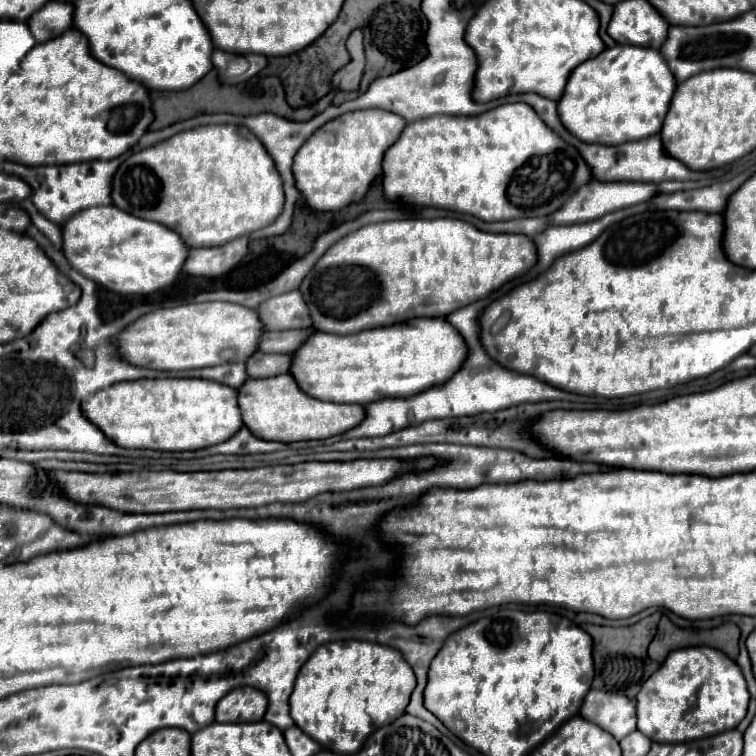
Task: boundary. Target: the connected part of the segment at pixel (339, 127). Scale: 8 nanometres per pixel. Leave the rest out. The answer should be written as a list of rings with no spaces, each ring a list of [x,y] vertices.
[[[383,109],[345,113],[317,129],[297,151],[293,175],[297,191],[313,211],[339,211],[365,197],[371,181],[381,175],[385,151],[399,139],[405,119]]]

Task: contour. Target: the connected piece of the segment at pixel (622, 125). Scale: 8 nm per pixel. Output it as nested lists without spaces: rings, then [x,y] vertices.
[[[615,45],[575,67],[557,111],[573,137],[587,143],[617,145],[659,133],[673,91],[675,79],[657,49]]]

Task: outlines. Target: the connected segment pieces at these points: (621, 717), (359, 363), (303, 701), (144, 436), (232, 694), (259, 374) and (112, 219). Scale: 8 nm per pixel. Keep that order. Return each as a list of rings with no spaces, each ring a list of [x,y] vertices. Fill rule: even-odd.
[[[591,689],[581,705],[579,715],[609,731],[617,741],[637,729],[635,701],[619,693]]]
[[[415,318],[409,323],[397,323],[397,327],[375,327],[373,331],[349,335],[336,335],[313,331],[299,349],[293,351],[293,379],[301,383],[301,391],[315,399],[333,403],[355,403],[365,405],[383,397],[411,397],[419,391],[443,383],[453,377],[463,365],[467,347],[461,335],[444,318]]]
[[[355,639],[333,641],[321,645],[299,671],[289,699],[291,719],[323,749],[353,755],[377,727],[405,713],[413,689],[413,669],[393,647]]]
[[[139,379],[115,383],[113,387],[97,391],[83,403],[85,417],[105,431],[107,439],[127,449],[159,449],[159,451],[195,451],[215,443],[227,441],[241,429],[241,413],[237,407],[237,391],[233,387],[207,379]]]
[[[237,687],[229,691],[215,711],[217,723],[247,723],[261,721],[267,709],[267,695],[253,687]]]
[[[257,353],[247,359],[247,375],[251,379],[263,379],[263,377],[273,377],[279,373],[287,373],[291,365],[291,355],[281,355],[281,353]]]
[[[101,205],[79,211],[61,227],[63,255],[69,265],[97,285],[121,295],[147,295],[171,287],[181,275],[187,259],[187,245],[169,227],[137,219],[115,205]]]

